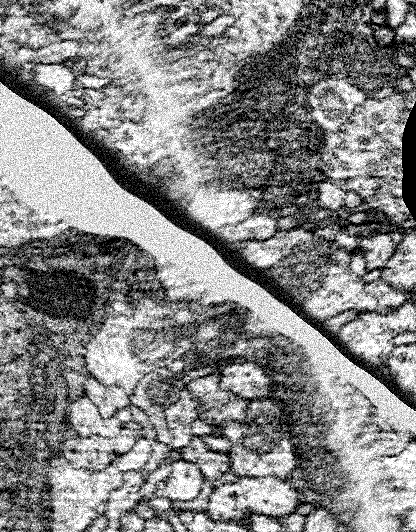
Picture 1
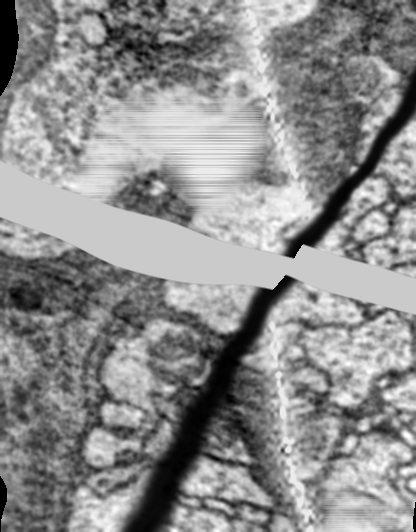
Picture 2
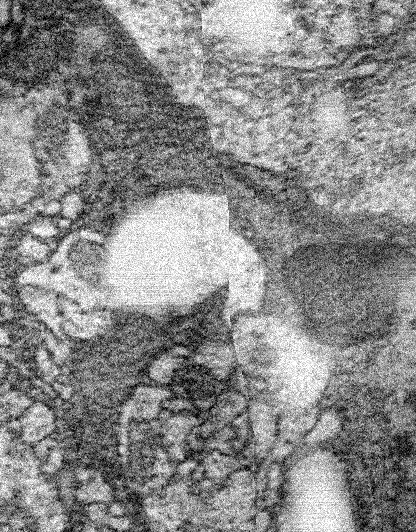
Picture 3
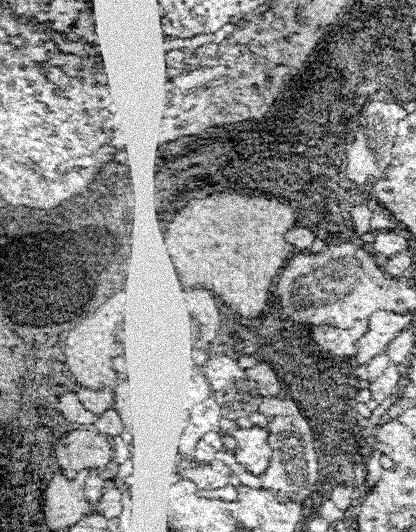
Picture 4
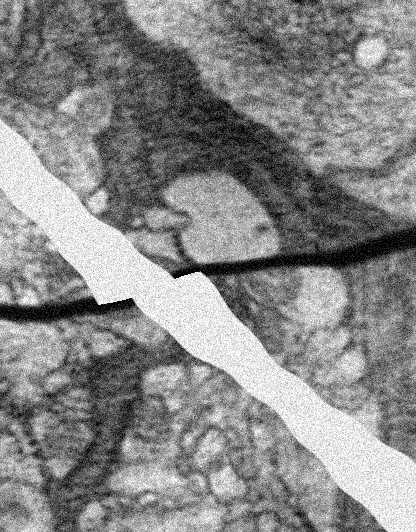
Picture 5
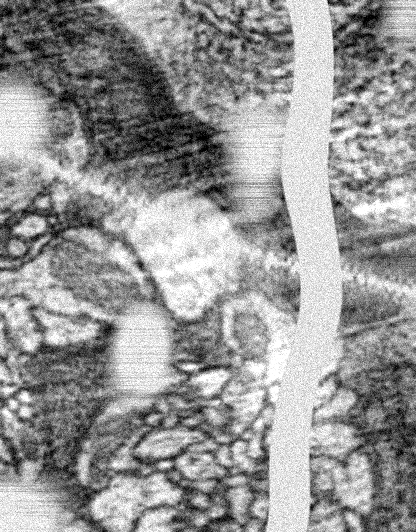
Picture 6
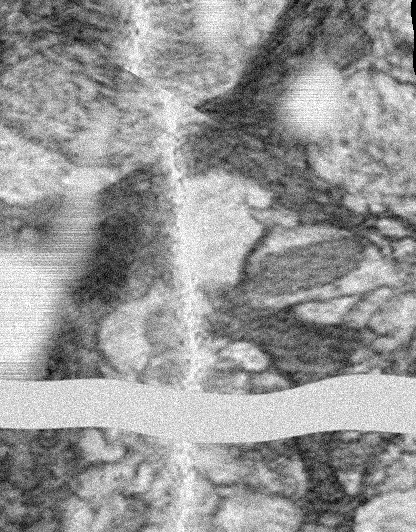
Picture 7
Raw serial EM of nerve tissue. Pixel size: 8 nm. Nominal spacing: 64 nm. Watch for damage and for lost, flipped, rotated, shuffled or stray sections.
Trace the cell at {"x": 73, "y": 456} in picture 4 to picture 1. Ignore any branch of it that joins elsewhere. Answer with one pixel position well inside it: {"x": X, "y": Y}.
{"x": 96, "y": 454}

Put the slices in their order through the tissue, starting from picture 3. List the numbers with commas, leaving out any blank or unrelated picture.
3, 4, 6, 7, 1, 5, 2

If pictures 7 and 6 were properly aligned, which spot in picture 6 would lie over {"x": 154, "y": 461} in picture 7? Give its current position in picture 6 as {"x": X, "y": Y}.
{"x": 250, "y": 427}

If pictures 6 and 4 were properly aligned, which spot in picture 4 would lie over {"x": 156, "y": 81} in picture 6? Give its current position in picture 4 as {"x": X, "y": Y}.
{"x": 295, "y": 82}

